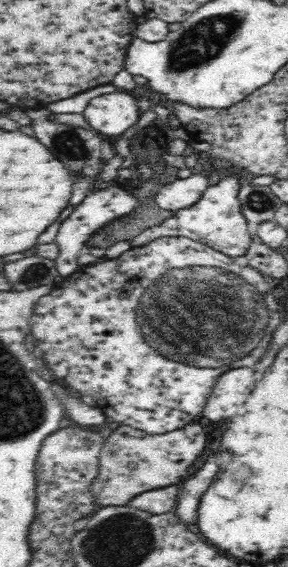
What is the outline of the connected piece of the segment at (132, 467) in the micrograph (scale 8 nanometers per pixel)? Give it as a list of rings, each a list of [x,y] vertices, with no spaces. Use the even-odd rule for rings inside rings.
[[[200,422],[191,423],[167,434],[149,435],[136,428],[119,425],[103,444],[99,455],[99,476],[91,485],[92,495],[100,506],[123,505],[129,498],[175,484],[191,474],[191,466],[197,464],[207,450],[207,436]]]

